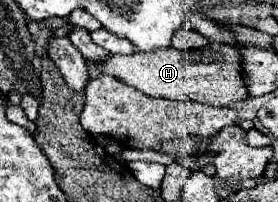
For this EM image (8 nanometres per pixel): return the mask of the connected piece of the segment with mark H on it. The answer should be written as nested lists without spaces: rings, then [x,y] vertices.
[[[213,43],[199,49],[189,49],[189,51],[179,51],[173,47],[165,51],[153,51],[153,53],[135,51],[133,55],[113,55],[103,65],[95,65],[87,61],[87,67],[89,67],[91,79],[107,73],[125,81],[127,85],[133,85],[135,89],[143,91],[149,97],[197,101],[197,103],[215,105],[215,107],[227,107],[231,103],[251,99],[247,87],[243,85],[241,49],[225,43]]]

